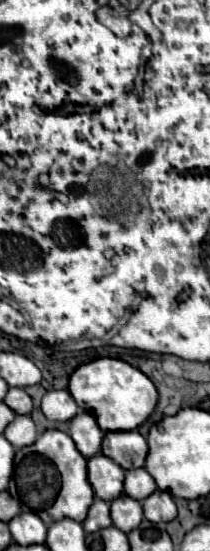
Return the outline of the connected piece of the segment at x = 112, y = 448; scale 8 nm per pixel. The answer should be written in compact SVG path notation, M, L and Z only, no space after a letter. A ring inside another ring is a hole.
M137 431L105 433L101 453L119 463L123 469L137 469L145 463L147 441Z

